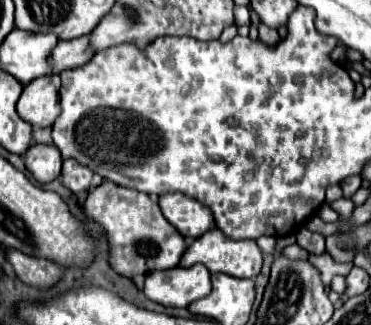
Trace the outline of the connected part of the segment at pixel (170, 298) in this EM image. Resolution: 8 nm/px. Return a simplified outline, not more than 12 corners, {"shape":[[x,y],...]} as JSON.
{"shape":[[204,265],[152,271],[144,293],[188,307],[210,293]]}

